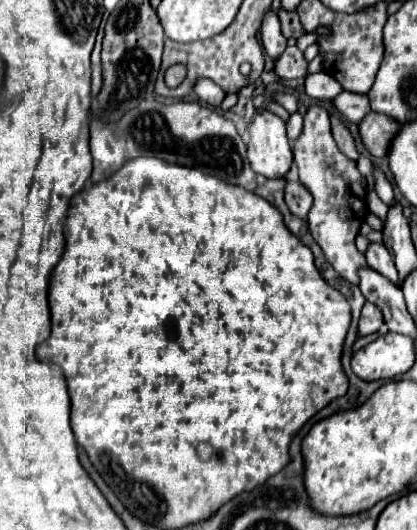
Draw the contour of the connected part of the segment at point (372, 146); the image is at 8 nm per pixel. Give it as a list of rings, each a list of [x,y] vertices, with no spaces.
[[[377,112],[367,114],[359,124],[363,144],[375,158],[387,156],[387,148],[395,138],[395,132],[399,132],[399,128],[401,124],[395,118]]]

